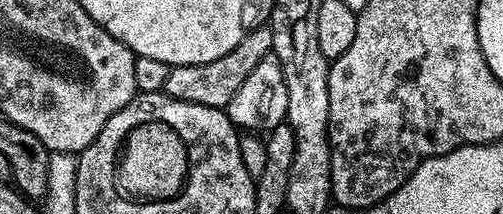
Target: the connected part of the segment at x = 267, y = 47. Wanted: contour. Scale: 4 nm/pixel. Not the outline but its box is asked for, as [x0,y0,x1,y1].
[163,24,272,107]

